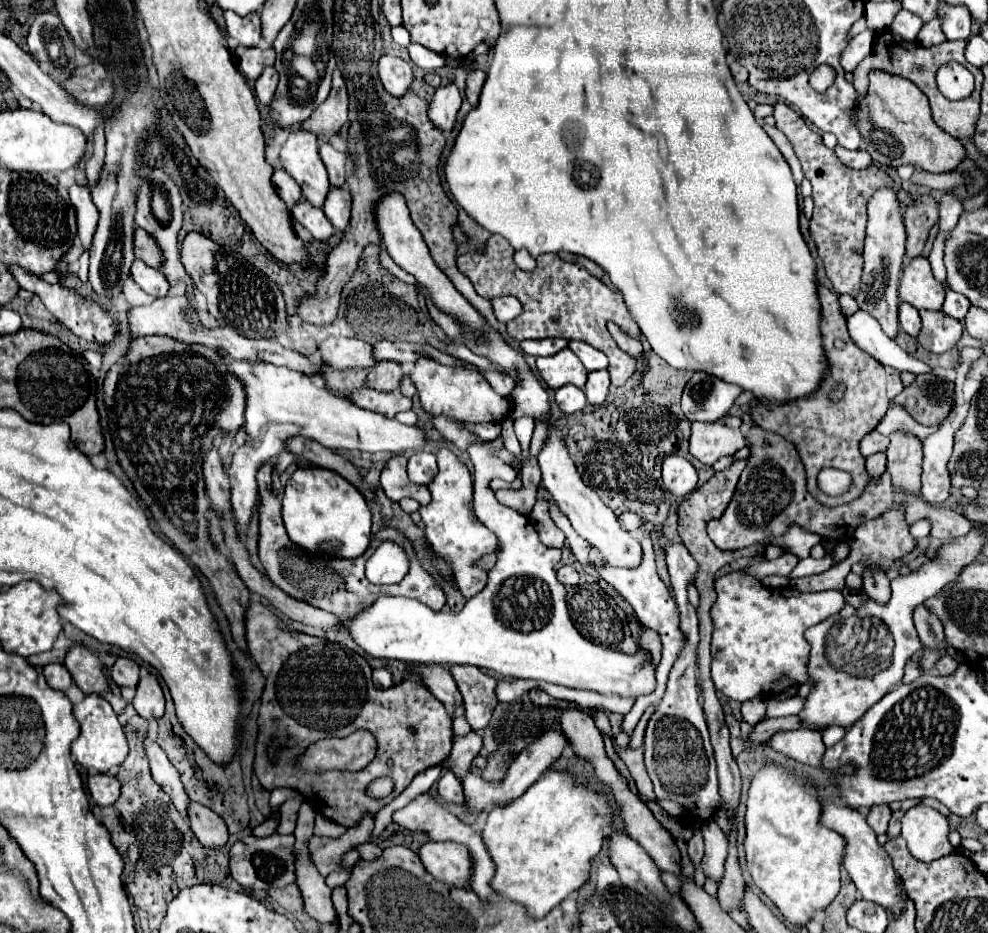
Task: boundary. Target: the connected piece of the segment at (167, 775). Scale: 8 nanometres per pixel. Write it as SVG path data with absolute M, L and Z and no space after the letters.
M143 742L143 748L145 748L145 754L149 758L149 768L151 768L153 780L169 794L175 808L179 808L179 812L183 812L183 816L187 816L189 798L187 798L185 788L179 780L179 772L175 772L173 764L169 762L167 754L159 748L159 744Z

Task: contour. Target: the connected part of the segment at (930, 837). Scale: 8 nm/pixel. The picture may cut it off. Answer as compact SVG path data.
M913 806L905 812L901 836L905 838L909 852L921 862L933 862L955 852L947 840L947 818L929 806Z

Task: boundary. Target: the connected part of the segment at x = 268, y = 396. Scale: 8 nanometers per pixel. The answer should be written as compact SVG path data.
M223 354L231 372L239 374L243 380L243 388L247 392L247 408L245 408L245 432L247 442L235 450L233 462L229 466L231 476L231 502L235 512L235 522L239 526L239 534L243 536L255 508L257 500L257 472L259 468L277 458L285 450L285 442L295 436L311 438L325 448L355 448L363 452L393 452L401 454L405 450L417 450L425 444L425 432L419 426L405 426L397 420L387 420L377 412L367 412L365 408L355 406L351 400L329 392L327 388L315 386L309 376L299 374L291 368L273 366L267 362L237 362Z

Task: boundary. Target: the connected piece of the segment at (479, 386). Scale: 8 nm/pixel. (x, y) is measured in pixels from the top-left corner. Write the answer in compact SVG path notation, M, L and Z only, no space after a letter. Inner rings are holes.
M421 358L415 362L415 370L411 372L411 380L417 386L421 404L431 416L451 416L465 422L501 422L507 418L511 404L507 398L499 396L489 382L473 370L465 368L447 368L435 360Z

